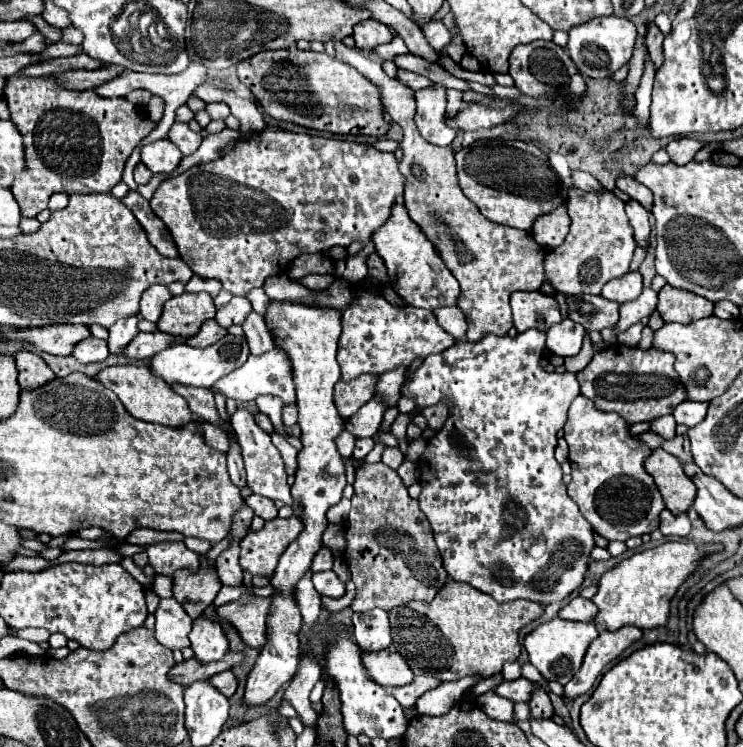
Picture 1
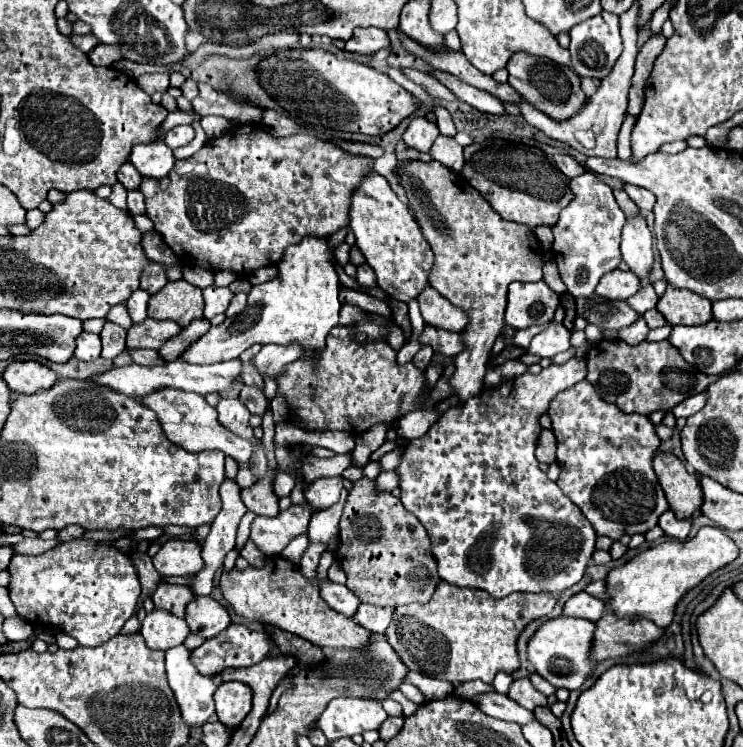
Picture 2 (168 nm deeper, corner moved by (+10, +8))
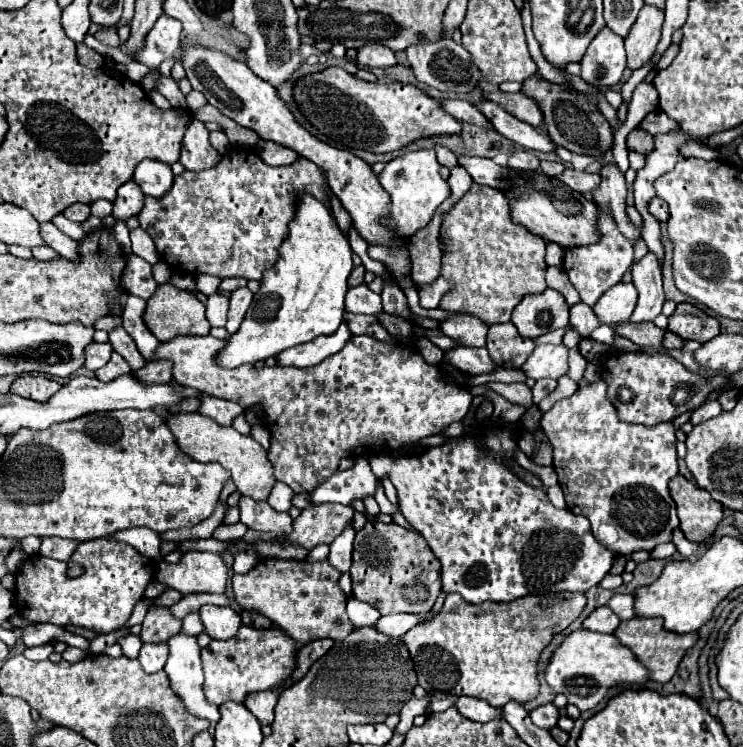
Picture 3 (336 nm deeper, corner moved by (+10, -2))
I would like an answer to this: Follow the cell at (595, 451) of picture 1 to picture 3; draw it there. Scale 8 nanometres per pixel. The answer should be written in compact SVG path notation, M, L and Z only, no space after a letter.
M598 380L582 390L576 390L576 394L558 400L542 416L540 424L554 448L554 470L558 474L558 484L564 492L568 510L586 516L594 534L600 524L612 524L618 530L618 540L608 546L612 552L630 556L634 550L652 550L656 544L670 542L672 530L680 522L676 516L676 504L668 490L668 480L678 474L676 428L670 422L644 428L640 424L618 420L616 408L606 398L606 382Z

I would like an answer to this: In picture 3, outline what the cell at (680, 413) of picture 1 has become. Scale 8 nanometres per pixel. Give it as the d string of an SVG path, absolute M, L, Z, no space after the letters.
M716 400L706 402L706 404L702 404L700 408L696 408L696 410L692 412L692 416L690 416L690 424L700 424L700 422L712 418L712 416L718 416L720 412L722 412L722 408L720 408L720 404L718 404Z

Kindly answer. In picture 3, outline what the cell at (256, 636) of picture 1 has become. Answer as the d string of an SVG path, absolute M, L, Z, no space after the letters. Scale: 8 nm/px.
M264 558L248 574L234 574L232 590L242 610L254 610L266 616L300 644L310 644L312 640L320 640L324 636L340 642L354 630L354 626L344 614L346 594L338 588L338 578L340 572L326 560L316 564L280 560L276 566L276 558Z

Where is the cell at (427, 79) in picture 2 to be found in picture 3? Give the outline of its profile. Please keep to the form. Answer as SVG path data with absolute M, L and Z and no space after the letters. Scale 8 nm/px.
M440 100L440 106L456 120L460 122L470 122L470 124L476 124L476 126L490 126L490 122L466 100Z

